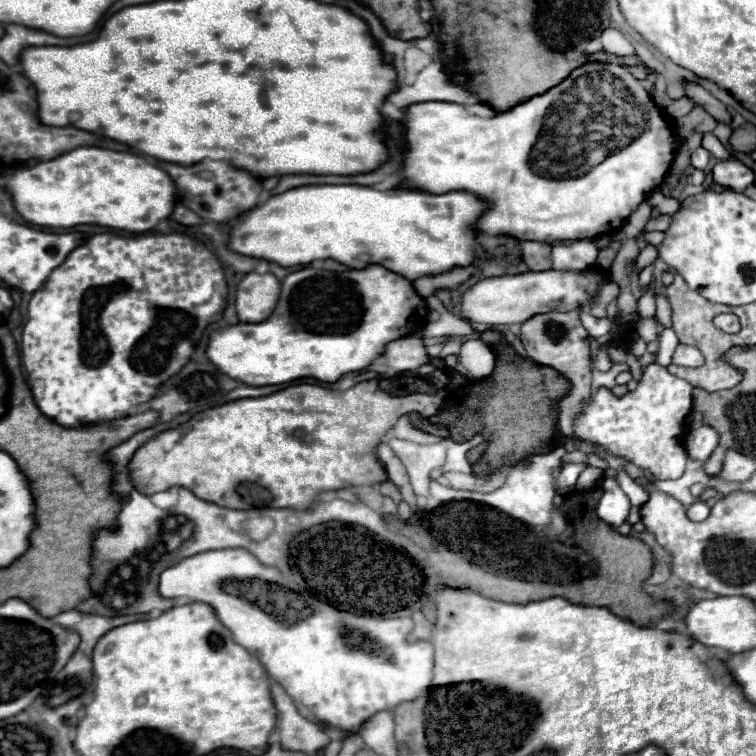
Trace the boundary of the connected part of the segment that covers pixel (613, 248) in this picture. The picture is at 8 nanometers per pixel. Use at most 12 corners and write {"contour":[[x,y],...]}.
{"contour":[[612,241],[610,247],[598,255],[598,267],[610,269],[620,243]]}

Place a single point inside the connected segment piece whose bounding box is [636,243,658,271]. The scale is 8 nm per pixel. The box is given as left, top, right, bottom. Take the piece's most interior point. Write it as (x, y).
(648, 255)

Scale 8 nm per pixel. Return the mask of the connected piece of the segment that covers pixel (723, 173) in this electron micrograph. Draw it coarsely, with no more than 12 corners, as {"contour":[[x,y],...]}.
{"contour":[[718,161],[714,181],[734,191],[754,183],[742,161]]}

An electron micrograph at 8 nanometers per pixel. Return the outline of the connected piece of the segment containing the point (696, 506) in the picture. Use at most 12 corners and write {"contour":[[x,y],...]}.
{"contour":[[694,501],[686,515],[692,521],[704,521],[710,509],[704,501]]}

